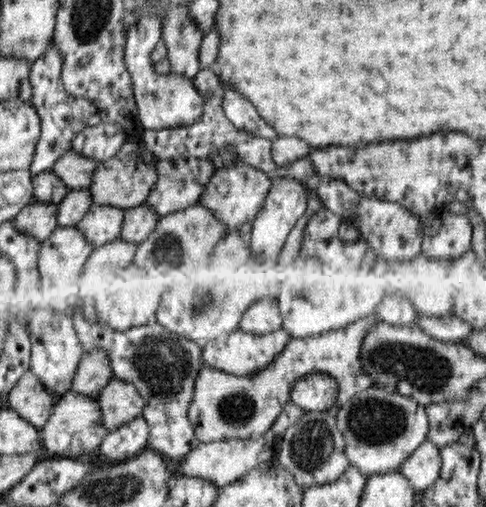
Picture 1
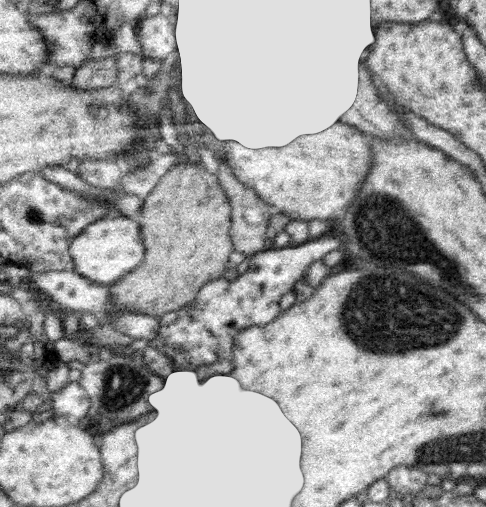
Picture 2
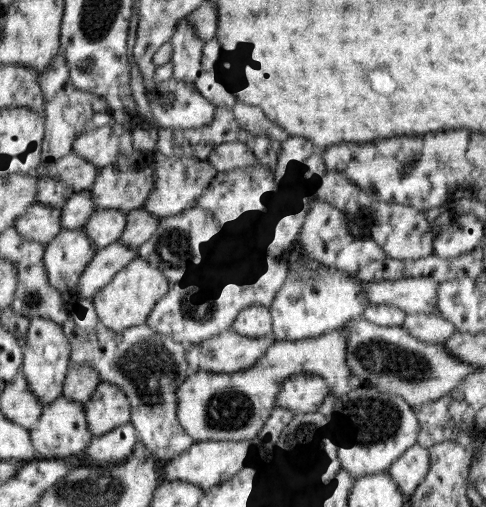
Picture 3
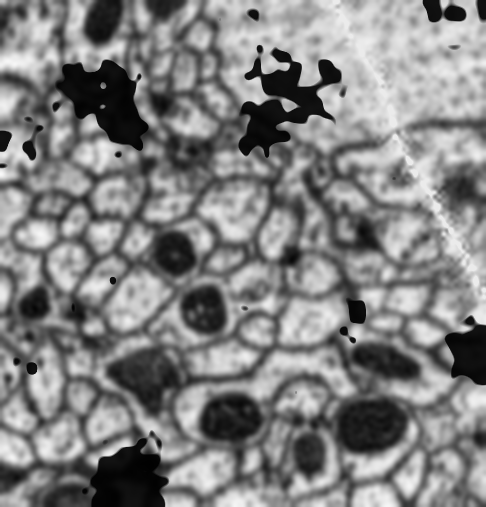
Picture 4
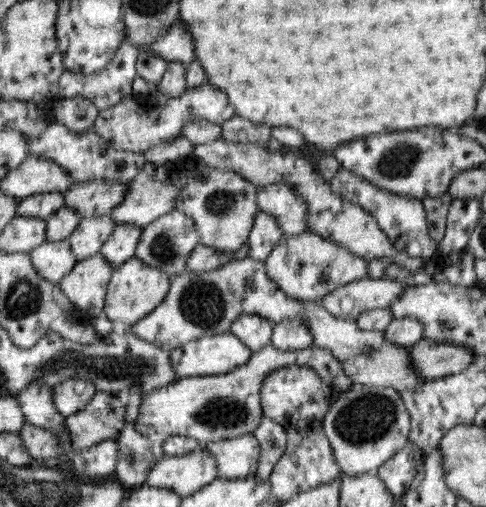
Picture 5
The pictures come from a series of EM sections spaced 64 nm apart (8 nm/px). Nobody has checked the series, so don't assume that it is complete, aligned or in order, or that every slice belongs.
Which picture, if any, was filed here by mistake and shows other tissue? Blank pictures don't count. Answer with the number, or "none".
2

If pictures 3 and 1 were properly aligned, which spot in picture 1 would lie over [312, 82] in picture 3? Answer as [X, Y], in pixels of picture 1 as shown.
[304, 82]

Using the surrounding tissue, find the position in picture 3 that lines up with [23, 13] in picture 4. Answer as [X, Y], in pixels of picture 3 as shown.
[20, 7]

